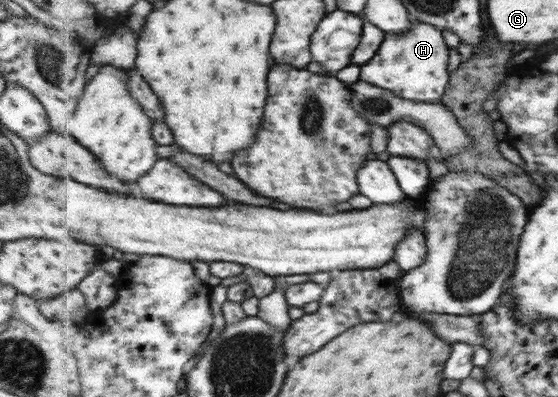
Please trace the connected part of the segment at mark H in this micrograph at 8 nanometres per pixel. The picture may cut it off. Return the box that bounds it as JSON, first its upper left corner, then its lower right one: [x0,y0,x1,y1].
[361,20,451,103]

